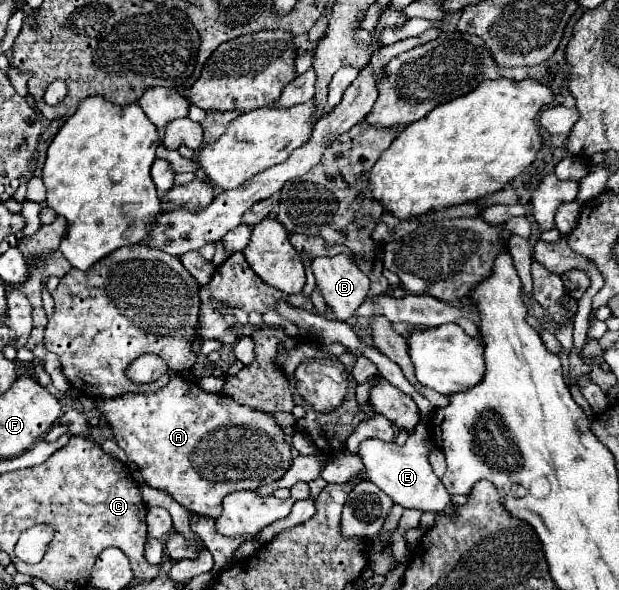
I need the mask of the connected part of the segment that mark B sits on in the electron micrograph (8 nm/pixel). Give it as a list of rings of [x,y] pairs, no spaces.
[[[350,255],[316,257],[312,261],[312,271],[326,305],[332,307],[340,321],[348,321],[368,297],[370,279],[358,271]]]

